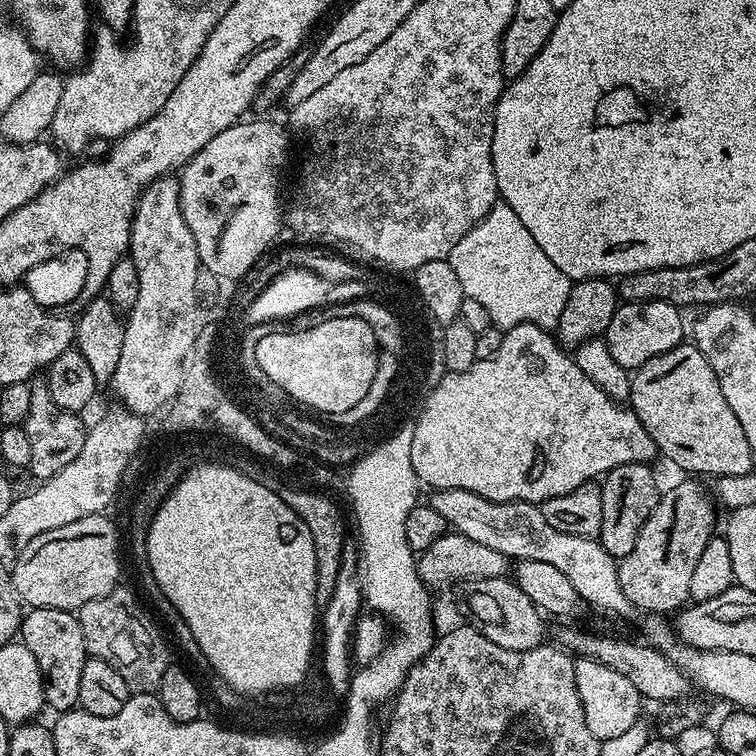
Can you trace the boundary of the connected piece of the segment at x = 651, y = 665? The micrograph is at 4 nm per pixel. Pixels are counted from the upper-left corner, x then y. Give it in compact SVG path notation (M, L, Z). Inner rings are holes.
M560 628L556 632L555 643L567 650L573 657L602 662L604 666L610 666L612 670L618 670L618 674L626 674L630 682L638 689L641 697L657 702L679 700L690 688L689 681L684 672L674 662L661 654L647 642L635 644L632 640L618 640L614 636L598 636L594 632L583 632L580 628Z

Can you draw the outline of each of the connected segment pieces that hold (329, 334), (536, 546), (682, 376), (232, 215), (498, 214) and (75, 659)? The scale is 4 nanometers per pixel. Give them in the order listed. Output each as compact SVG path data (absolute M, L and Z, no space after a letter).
M341 314L332 316L329 320L313 323L311 328L300 328L290 334L273 332L267 339L263 339L259 346L260 362L267 369L268 376L278 382L287 392L295 393L296 397L307 400L310 404L317 404L317 413L335 414L349 410L366 398L369 391L377 383L376 367L380 364L381 349L374 338L374 330L362 322L362 318Z
M437 488L431 495L431 508L442 514L445 525L451 531L458 532L474 542L482 542L484 546L490 546L490 550L498 550L498 554L516 562L550 562L550 566L562 570L562 574L570 578L574 590L578 590L585 605L601 608L604 612L613 612L624 620L632 620L638 616L634 602L626 598L620 585L617 561L600 545L599 539L554 530L554 526L550 526L550 522L542 518L537 505L523 504L521 500L494 502L490 498L461 488Z
M682 342L674 350L666 350L650 358L650 362L631 373L631 378L632 413L639 418L642 426L646 426L646 434L654 438L656 451L661 457L665 456L670 463L685 468L688 471L685 473L699 474L701 477L741 476L753 471L754 453L750 450L750 442L746 442L746 434L742 434L742 422L734 418L734 410L730 410L722 395L722 386L718 386L718 378L710 362L697 350L695 343Z
M268 118L256 119L260 120L252 120L249 124L244 124L245 122L231 124L229 128L218 134L218 138L210 138L210 142L206 142L204 149L184 165L178 176L180 181L180 212L186 218L186 226L190 226L190 234L194 234L194 242L201 265L210 270L211 274L221 276L227 282L234 282L239 276L246 275L255 266L256 259L275 242L276 235L280 232L280 224L282 228L282 200L280 204L279 198L276 197L276 172L280 172L284 168L284 159L288 156L289 133L287 131L284 133L278 125L271 124Z
M503 202L469 228L450 250L448 262L454 268L465 296L474 298L490 314L493 325L507 330L519 324L551 325L562 314L573 281L568 279L534 242L530 230L518 222L518 214Z
M33 608L21 619L20 630L18 633L19 639L24 645L26 645L31 654L34 654L34 659L38 662L38 669L41 670L41 680L44 683L44 702L45 705L50 709L53 708L53 713L59 714L62 712L71 712L80 703L80 695L78 694L78 689L82 682L82 666L84 663L90 659L88 651L86 650L86 642L82 638L82 626L80 625L79 615L73 614L72 612L67 612L66 610L54 610L53 608Z

